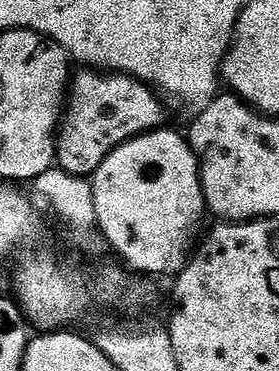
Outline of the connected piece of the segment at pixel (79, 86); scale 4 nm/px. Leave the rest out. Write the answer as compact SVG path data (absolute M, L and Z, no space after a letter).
M80 69L70 79L69 101L57 131L55 160L58 169L78 178L90 179L97 168L101 168L105 156L121 144L138 134L160 129L167 118L163 106L164 99L156 91L128 74Z

